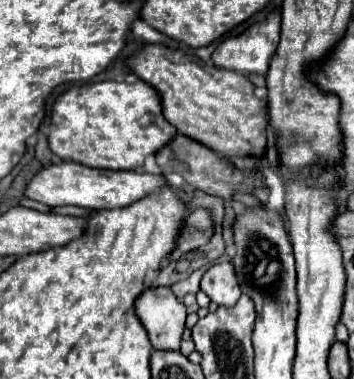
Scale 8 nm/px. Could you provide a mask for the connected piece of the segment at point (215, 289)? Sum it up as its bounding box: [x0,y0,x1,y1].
[201,262,241,306]

